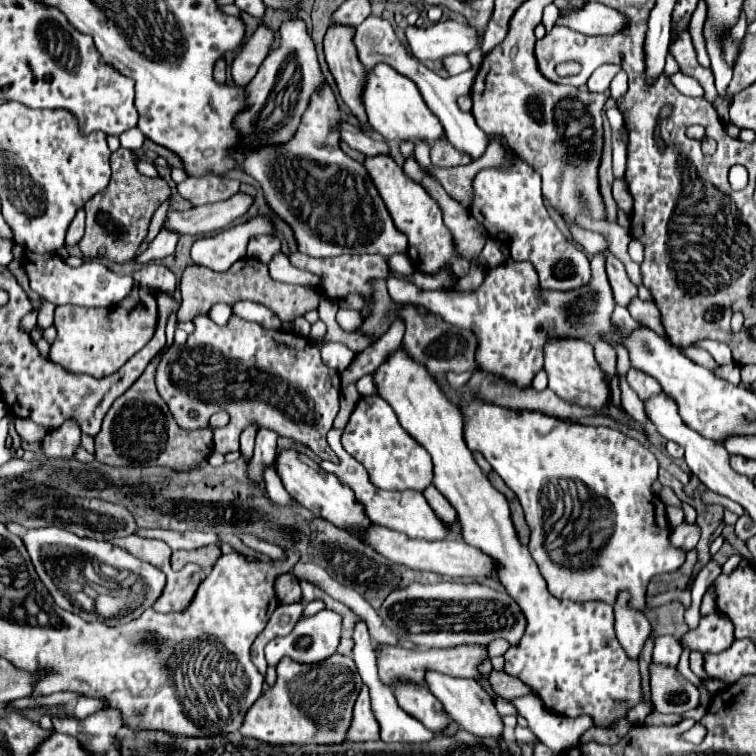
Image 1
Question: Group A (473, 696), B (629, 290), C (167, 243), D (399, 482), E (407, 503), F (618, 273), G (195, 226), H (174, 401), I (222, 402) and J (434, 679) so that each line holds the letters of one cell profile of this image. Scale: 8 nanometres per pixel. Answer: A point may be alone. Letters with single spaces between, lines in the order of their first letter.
A J
B F
C
D
E
G
H I

